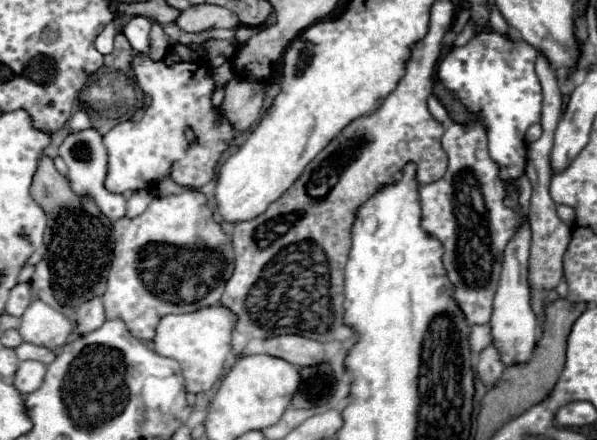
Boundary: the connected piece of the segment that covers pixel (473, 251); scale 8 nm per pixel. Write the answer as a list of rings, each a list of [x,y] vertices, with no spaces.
[[[477,119],[469,125],[449,123],[443,135],[443,149],[449,155],[449,167],[439,181],[421,187],[421,225],[445,247],[443,265],[455,285],[455,299],[467,321],[483,325],[489,323],[493,313],[493,295],[501,275],[505,245],[523,217],[503,205],[507,189],[499,179],[497,163],[487,155],[487,133]]]

